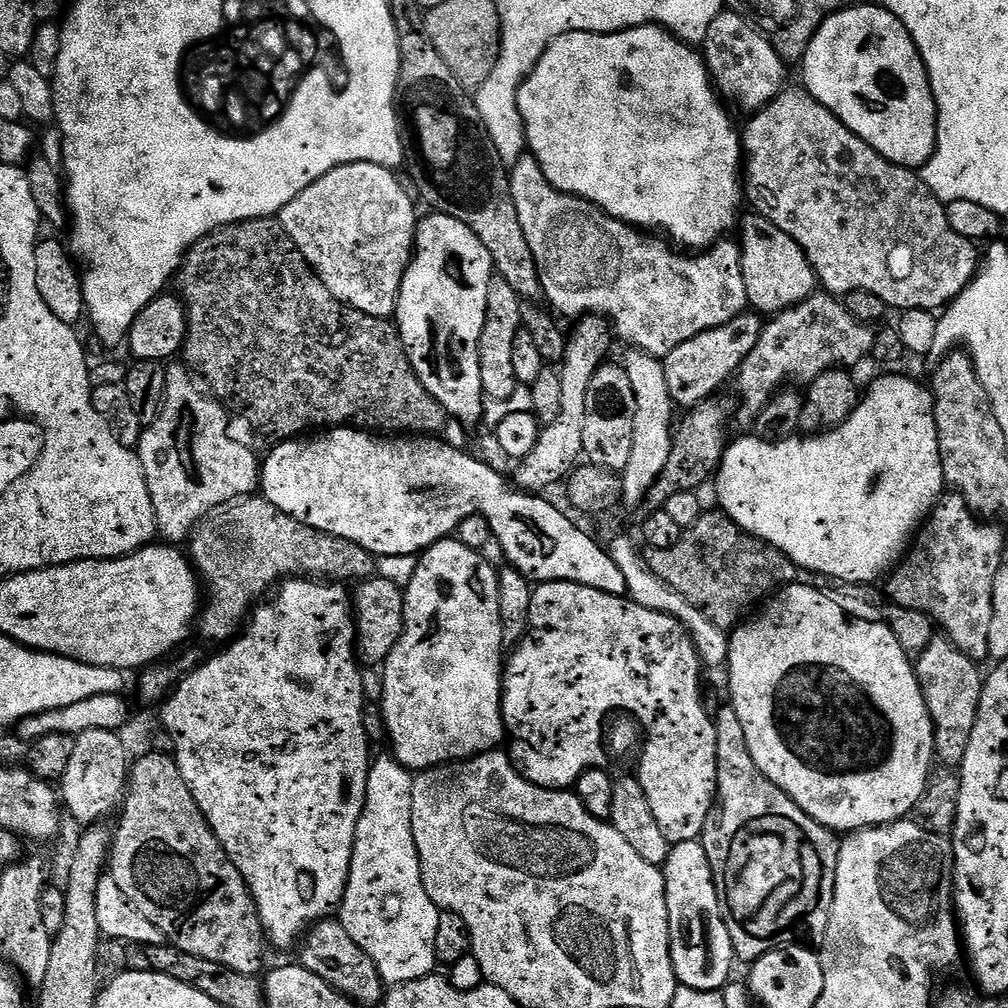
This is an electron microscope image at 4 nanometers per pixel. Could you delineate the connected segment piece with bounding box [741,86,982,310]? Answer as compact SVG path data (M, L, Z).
M792 86L785 87L783 92L778 93L771 102L768 103L767 106L761 108L759 112L755 113L749 120L751 120L747 126L743 127L742 137L741 137L741 149L744 153L744 194L745 197L748 198L751 204L755 207L753 208L759 215L762 215L768 219L774 226L778 226L778 230L782 230L782 234L790 234L790 238L794 238L794 242L798 242L798 246L802 246L802 250L806 254L806 258L810 262L810 266L814 270L814 274L816 275L816 279L818 281L819 287L823 289L823 291L837 297L844 298L847 297L849 292L853 292L854 290L866 290L870 294L878 294L878 298L882 298L882 302L886 302L889 306L889 309L896 310L905 310L912 308L923 308L929 310L940 310L945 306L952 303L953 300L956 299L958 294L962 294L962 290L966 290L966 286L974 279L976 273L982 263L981 253L978 251L976 253L977 245L973 243L973 241L967 240L966 238L962 238L962 234L954 234L954 230L950 230L950 222L948 221L948 210L947 207L941 202L941 200L936 197L928 187L924 185L924 181L920 179L919 175L913 169L903 168L902 166L898 166L897 164L892 164L886 158L882 158L882 154L878 154L876 151L872 149L866 142L862 142L862 138L858 138L854 135L848 127L843 124L843 122L838 119L838 117L833 114L830 109L826 106L822 106L819 102L816 101L805 90L803 87L797 86L797 88L792 88Z

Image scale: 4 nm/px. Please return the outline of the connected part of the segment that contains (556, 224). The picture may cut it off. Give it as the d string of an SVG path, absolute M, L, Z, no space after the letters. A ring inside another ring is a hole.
M531 154L521 156L515 164L511 165L508 181L510 182L510 194L514 198L514 210L518 210L518 222L522 222L522 234L526 234L526 242L530 242L530 254L534 254L536 259L536 268L540 272L542 290L547 303L552 303L562 315L572 316L571 318L589 314L603 316L608 321L617 341L625 340L628 346L645 352L647 356L663 358L670 354L670 350L674 350L674 346L682 346L682 342L686 342L706 330L714 330L718 326L730 322L730 318L741 316L749 307L746 298L746 282L742 278L742 266L740 265L740 246L735 239L721 238L711 248L701 251L699 254L685 254L673 247L667 239L655 240L652 237L655 235L645 234L630 224L623 224L621 220L615 220L613 216L608 216L594 207L588 200L581 200L579 196L568 196L564 192L559 192L545 180L542 170Z

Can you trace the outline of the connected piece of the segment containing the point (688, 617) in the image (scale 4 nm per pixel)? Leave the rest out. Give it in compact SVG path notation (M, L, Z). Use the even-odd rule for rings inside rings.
M616 536L610 543L610 551L614 558L618 570L622 570L622 578L626 578L627 597L633 600L638 606L646 606L646 610L654 610L661 612L667 616L673 616L679 624L683 624L684 629L692 636L692 641L696 643L696 651L700 654L701 665L705 669L708 668L712 672L727 669L728 666L728 650L726 647L726 636L721 629L714 626L714 622L710 622L701 614L694 606L690 606L690 602L686 602L686 598L682 594L678 594L678 590L674 590L670 586L666 586L666 582L662 582L662 578L658 578L648 569L648 561L643 555L636 553L636 544L628 536Z

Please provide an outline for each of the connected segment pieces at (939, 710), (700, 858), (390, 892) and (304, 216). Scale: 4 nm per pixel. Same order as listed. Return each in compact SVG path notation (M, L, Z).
M943 634L933 635L930 646L915 657L914 667L932 719L936 760L953 770L959 769L966 758L966 746L970 746L970 734L974 734L985 677L976 669L977 661L962 654Z
M695 839L671 845L662 871L666 886L666 914L670 926L670 958L674 962L676 979L686 988L719 992L733 979L732 960L735 961L737 955L732 948L730 930L726 930L720 893L716 891L714 874L710 870L710 858L706 858L703 843Z
M391 754L380 756L377 760L375 757L369 763L364 809L362 818L358 818L350 874L338 909L338 919L346 934L350 934L350 938L354 938L359 948L366 950L366 954L374 958L374 966L378 966L378 974L388 986L426 978L433 975L438 968L434 954L434 938L438 931L441 909L436 907L430 894L426 894L426 886L422 886L422 870L418 862L418 846L414 846L412 825L413 779L413 773L403 768Z
M370 162L343 164L318 178L318 182L306 186L306 190L302 190L302 194L298 194L298 198L294 198L278 214L284 233L292 239L334 298L349 304L354 310L385 318L396 315L402 278L416 247L418 223L417 201L408 197L407 190L400 185L396 175L393 169Z

